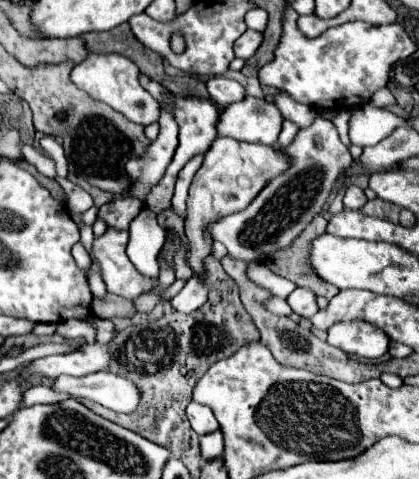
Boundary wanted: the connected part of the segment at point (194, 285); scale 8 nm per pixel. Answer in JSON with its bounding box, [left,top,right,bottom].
[170,276,210,314]

